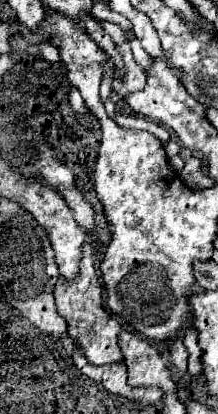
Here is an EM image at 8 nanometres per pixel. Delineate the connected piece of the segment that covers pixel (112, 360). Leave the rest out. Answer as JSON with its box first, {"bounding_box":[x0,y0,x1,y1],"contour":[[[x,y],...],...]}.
{"bounding_box":[54,242,124,364],"contour":[[[86,242],[82,248],[82,262],[80,262],[78,276],[66,284],[64,277],[59,275],[54,289],[54,298],[56,298],[58,314],[68,322],[68,336],[84,352],[84,356],[90,364],[116,364],[116,362],[124,360],[124,356],[118,348],[118,336],[120,336],[122,328],[112,328],[110,314],[102,308],[102,288],[100,288],[100,282],[98,282],[98,276],[94,270],[90,242]]]}

